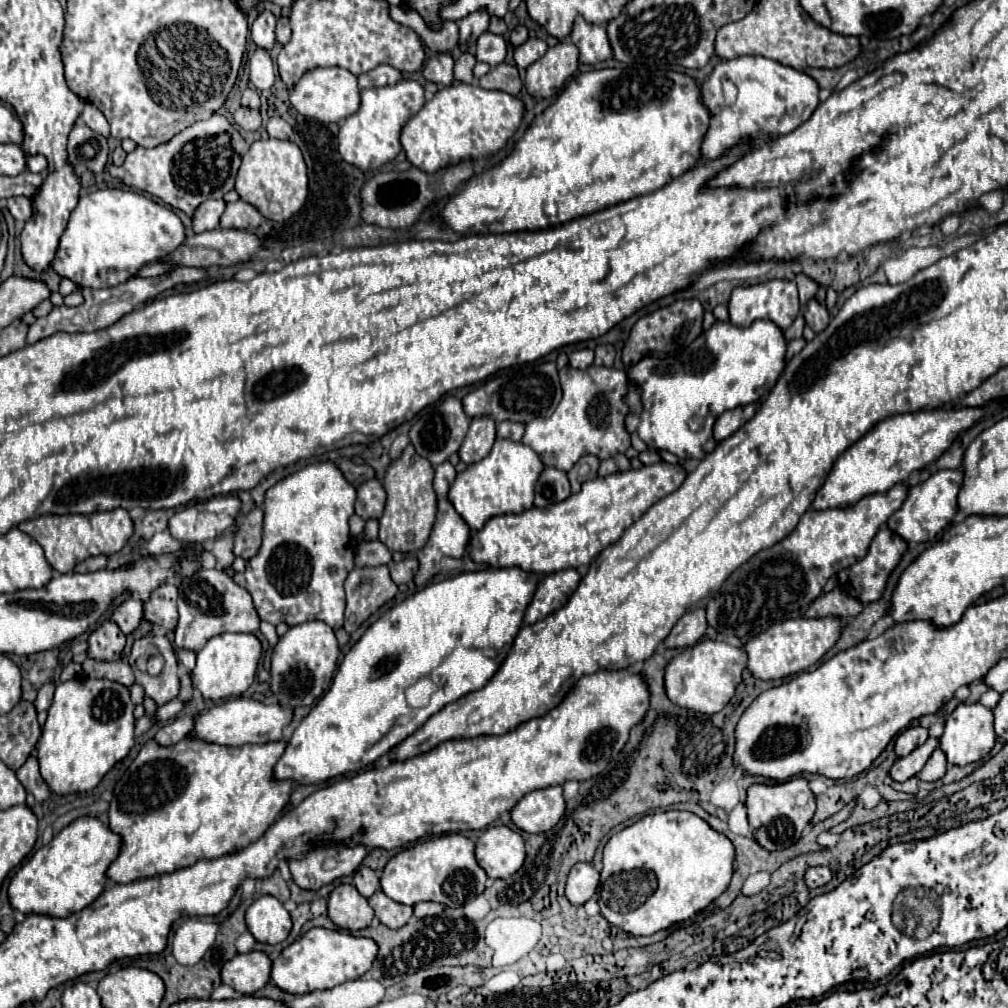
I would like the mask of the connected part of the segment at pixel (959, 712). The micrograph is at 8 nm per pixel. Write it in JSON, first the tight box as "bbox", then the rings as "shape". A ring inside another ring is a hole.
{"bbox":[941,703,995,765],"shape":[[[961,703],[945,721],[945,731],[941,735],[941,749],[947,755],[951,765],[969,765],[985,755],[995,745],[995,731],[993,731],[993,711],[983,707],[981,703]]]}

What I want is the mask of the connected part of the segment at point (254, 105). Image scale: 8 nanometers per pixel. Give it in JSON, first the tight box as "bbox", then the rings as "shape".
{"bbox":[241,89,259,109],"shape":[[[245,89],[243,97],[241,97],[241,105],[249,107],[249,109],[259,109],[259,95],[255,89]]]}

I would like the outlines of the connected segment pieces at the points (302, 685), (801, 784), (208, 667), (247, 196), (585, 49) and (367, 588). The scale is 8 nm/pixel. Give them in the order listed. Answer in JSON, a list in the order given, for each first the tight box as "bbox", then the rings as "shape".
[{"bbox":[271,621,339,709],"shape":[[[307,621],[291,627],[277,643],[271,659],[271,691],[277,695],[279,705],[295,709],[299,705],[311,705],[319,699],[335,673],[339,659],[339,645],[335,633],[323,621]]]},{"bbox":[745,777,815,851],"shape":[[[795,777],[775,785],[757,783],[749,787],[745,807],[755,841],[767,851],[777,851],[777,849],[787,849],[801,839],[803,827],[811,821],[815,813],[815,795],[811,793],[807,779],[803,777]]]},{"bbox":[193,633,261,701],"shape":[[[221,633],[207,641],[197,653],[197,667],[193,669],[193,685],[205,699],[219,701],[225,697],[237,697],[249,689],[255,679],[255,671],[261,659],[261,643],[253,633]]]},{"bbox":[235,139,309,221],"shape":[[[279,139],[255,141],[243,155],[235,191],[245,203],[259,209],[259,213],[271,221],[285,221],[291,215],[295,215],[305,205],[309,191],[307,167],[299,147],[291,141],[279,141]]]},{"bbox":[571,17,613,65],"shape":[[[577,17],[571,33],[571,41],[579,49],[579,61],[587,65],[595,65],[613,57],[605,27],[587,23],[583,17]]]},{"bbox":[345,567,397,633],"shape":[[[355,567],[345,579],[345,631],[353,633],[383,603],[397,595],[397,585],[389,577],[389,567]]]}]

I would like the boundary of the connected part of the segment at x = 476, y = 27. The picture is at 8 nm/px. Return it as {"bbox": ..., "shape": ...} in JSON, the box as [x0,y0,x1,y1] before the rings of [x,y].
{"bbox":[459,9,489,47],"shape":[[[477,9],[475,13],[469,13],[459,21],[459,33],[461,33],[459,43],[471,47],[477,41],[477,37],[487,31],[487,25],[489,25],[487,9]]]}

